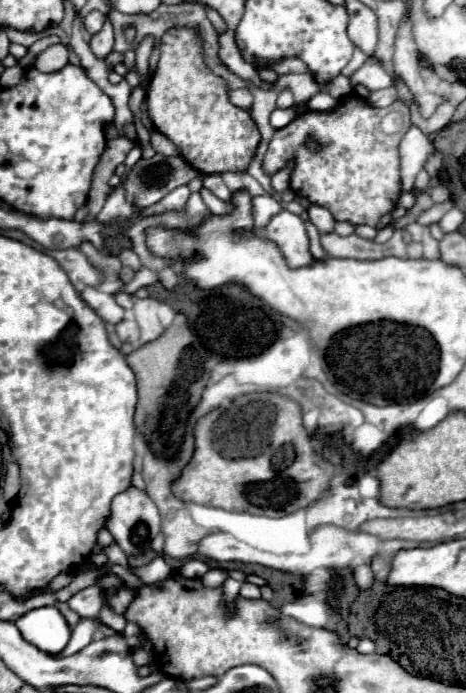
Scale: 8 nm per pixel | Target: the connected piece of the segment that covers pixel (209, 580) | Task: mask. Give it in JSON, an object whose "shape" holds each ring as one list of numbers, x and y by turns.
{"shape":[[209,569,209,571,201,577,201,581,203,581,207,587,219,587,227,577,229,577,229,571,225,571,225,569]]}

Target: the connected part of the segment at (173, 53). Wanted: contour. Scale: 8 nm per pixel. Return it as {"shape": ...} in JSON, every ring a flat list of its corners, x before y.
{"shape":[[173,27,161,37,161,57,157,71,151,79,147,101,149,101,149,117,155,117,155,129,169,137,179,149,181,157,199,169,201,173,223,173,223,171,247,171,255,149,259,145,259,129,249,111,233,105,229,101,229,87,223,77,217,77,207,65,203,57,203,41,195,29]]}

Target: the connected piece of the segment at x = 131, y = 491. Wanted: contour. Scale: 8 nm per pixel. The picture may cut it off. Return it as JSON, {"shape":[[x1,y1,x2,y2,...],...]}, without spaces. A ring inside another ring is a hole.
{"shape":[[129,487,121,493,117,493,113,497,113,503,111,503,111,515,107,517,107,529,109,533,113,535,115,543,127,553,127,555,139,555,143,551,149,549,151,545,151,539,155,539,155,535,159,533,159,525,161,525,161,519,159,519,159,511,157,511,157,505,149,499,149,495,137,487]]}

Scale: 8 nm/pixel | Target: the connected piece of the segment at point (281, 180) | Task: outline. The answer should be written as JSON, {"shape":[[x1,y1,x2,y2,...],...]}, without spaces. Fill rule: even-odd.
{"shape":[[279,171,271,177,271,187,277,191,277,193,283,193,287,187,289,187,289,175,291,171]]}

